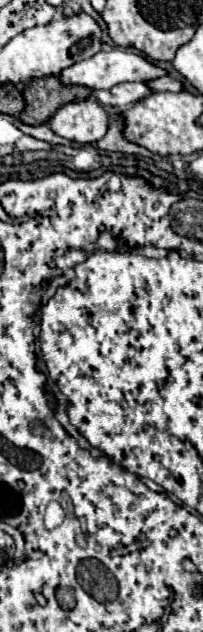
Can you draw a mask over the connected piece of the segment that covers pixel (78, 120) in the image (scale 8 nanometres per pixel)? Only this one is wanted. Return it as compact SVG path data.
M88 97L84 101L72 101L58 109L48 121L54 133L76 141L76 143L96 143L108 133L110 117L100 101Z

